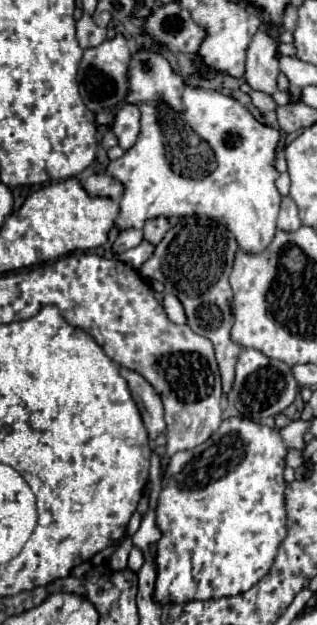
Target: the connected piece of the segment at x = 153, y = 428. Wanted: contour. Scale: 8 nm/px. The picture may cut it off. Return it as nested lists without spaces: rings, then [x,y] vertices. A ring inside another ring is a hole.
[[[120,369],[120,373],[128,381],[128,387],[130,387],[132,397],[134,397],[134,401],[136,401],[140,413],[142,413],[148,435],[154,441],[166,429],[164,407],[162,407],[160,395],[152,389],[152,385],[140,373],[130,371],[130,369]]]

